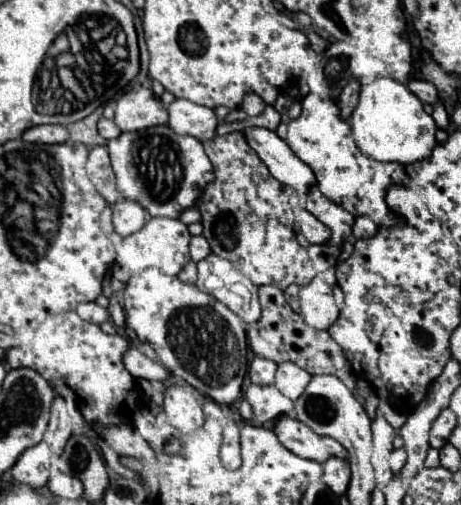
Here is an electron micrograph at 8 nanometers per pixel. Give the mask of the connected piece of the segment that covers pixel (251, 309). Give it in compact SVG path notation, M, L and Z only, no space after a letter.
M210 252L208 258L200 260L196 286L224 302L246 324L254 324L260 318L258 286L226 258Z

